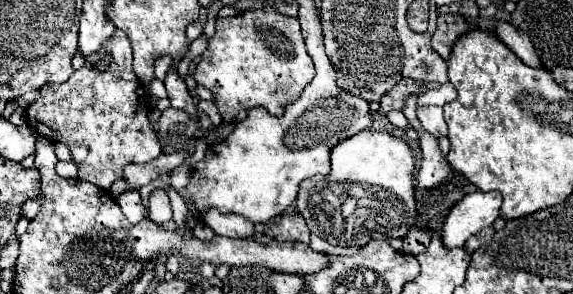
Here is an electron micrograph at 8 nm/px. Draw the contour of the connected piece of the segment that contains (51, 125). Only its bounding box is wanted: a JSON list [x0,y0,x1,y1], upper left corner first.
[26,29,160,189]

